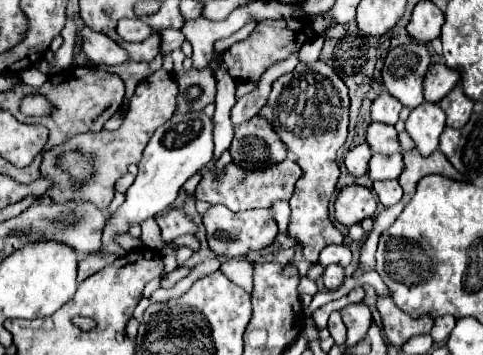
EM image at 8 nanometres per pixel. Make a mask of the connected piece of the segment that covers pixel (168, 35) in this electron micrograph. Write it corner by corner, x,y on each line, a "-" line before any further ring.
160,29
158,35
160,35
160,53
164,59
164,69
170,73
172,71
170,53
180,49
180,45
186,41
186,37
182,35
182,31
176,31
176,29

